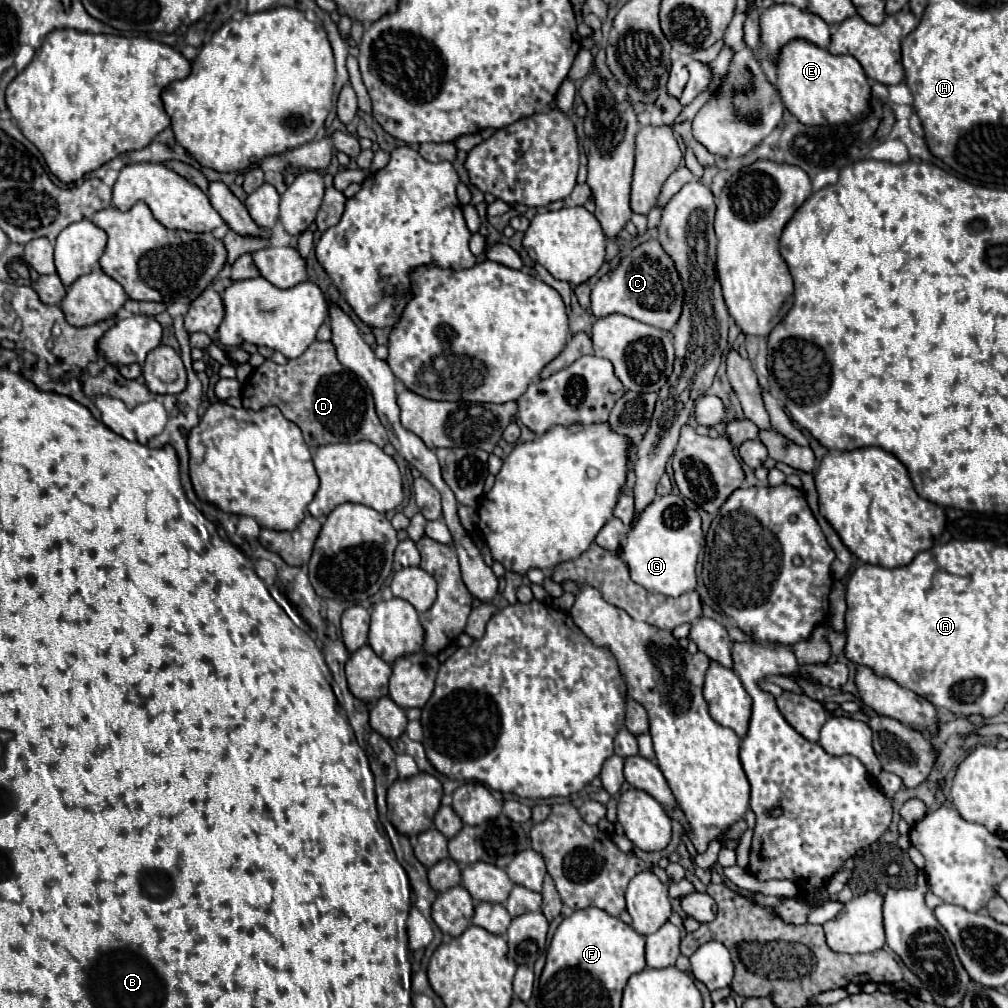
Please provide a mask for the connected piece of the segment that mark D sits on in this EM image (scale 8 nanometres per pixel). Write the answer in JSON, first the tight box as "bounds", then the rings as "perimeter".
{"bounds":[241,341,389,447],"perimeter":[[[313,341],[301,357],[289,359],[287,365],[277,365],[267,359],[245,381],[241,399],[243,407],[253,411],[277,405],[281,413],[303,431],[309,447],[355,441],[371,441],[385,447],[389,443],[387,431],[375,413],[367,383],[337,361],[335,345],[331,341]]]}

